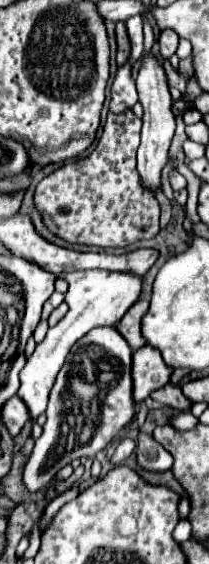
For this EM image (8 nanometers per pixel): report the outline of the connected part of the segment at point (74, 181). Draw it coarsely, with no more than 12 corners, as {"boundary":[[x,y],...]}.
{"boundary":[[109,113],[95,151],[37,185],[67,243],[159,233],[135,159],[141,125]]}

